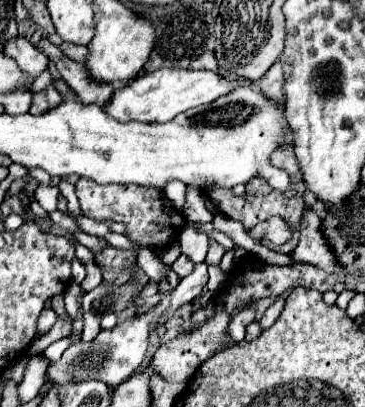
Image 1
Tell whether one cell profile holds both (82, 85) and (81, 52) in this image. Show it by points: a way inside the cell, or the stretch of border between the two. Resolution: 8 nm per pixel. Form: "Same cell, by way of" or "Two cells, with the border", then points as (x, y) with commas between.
Two cells, with the border (48, 37), (49, 41), (59, 47), (69, 59), (85, 64)

